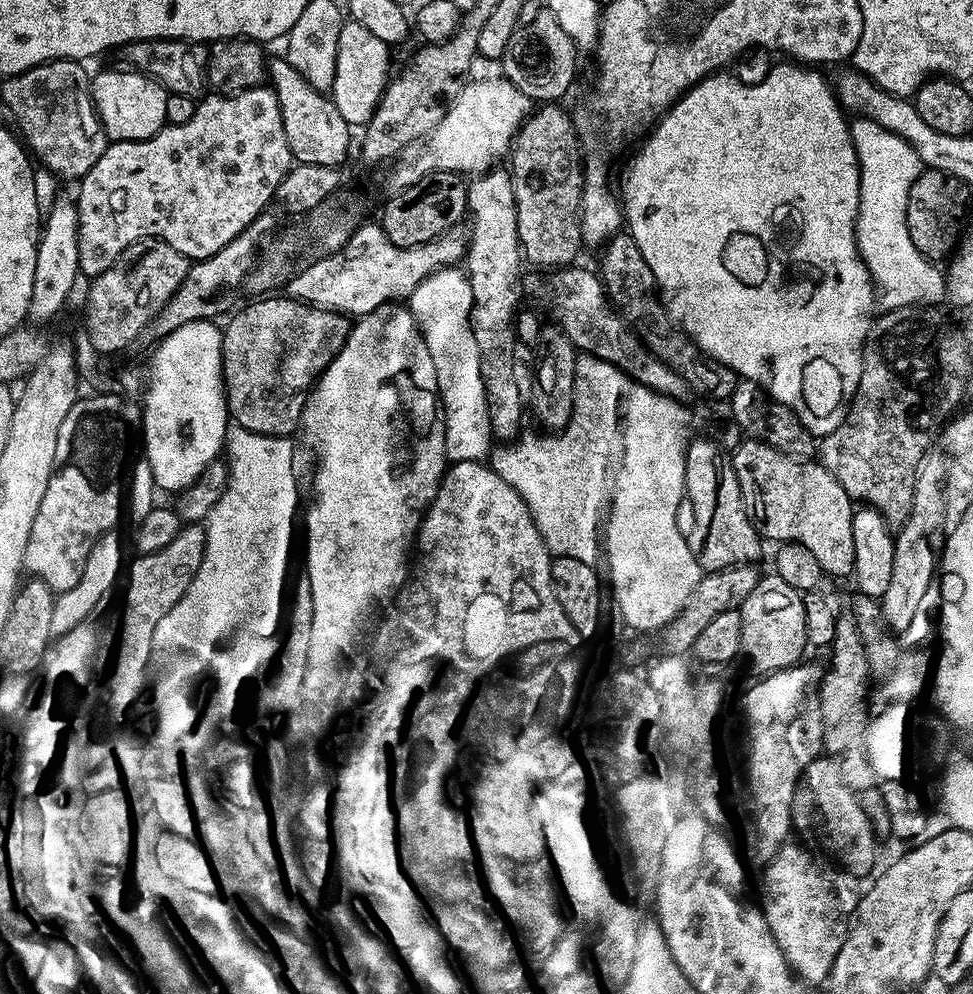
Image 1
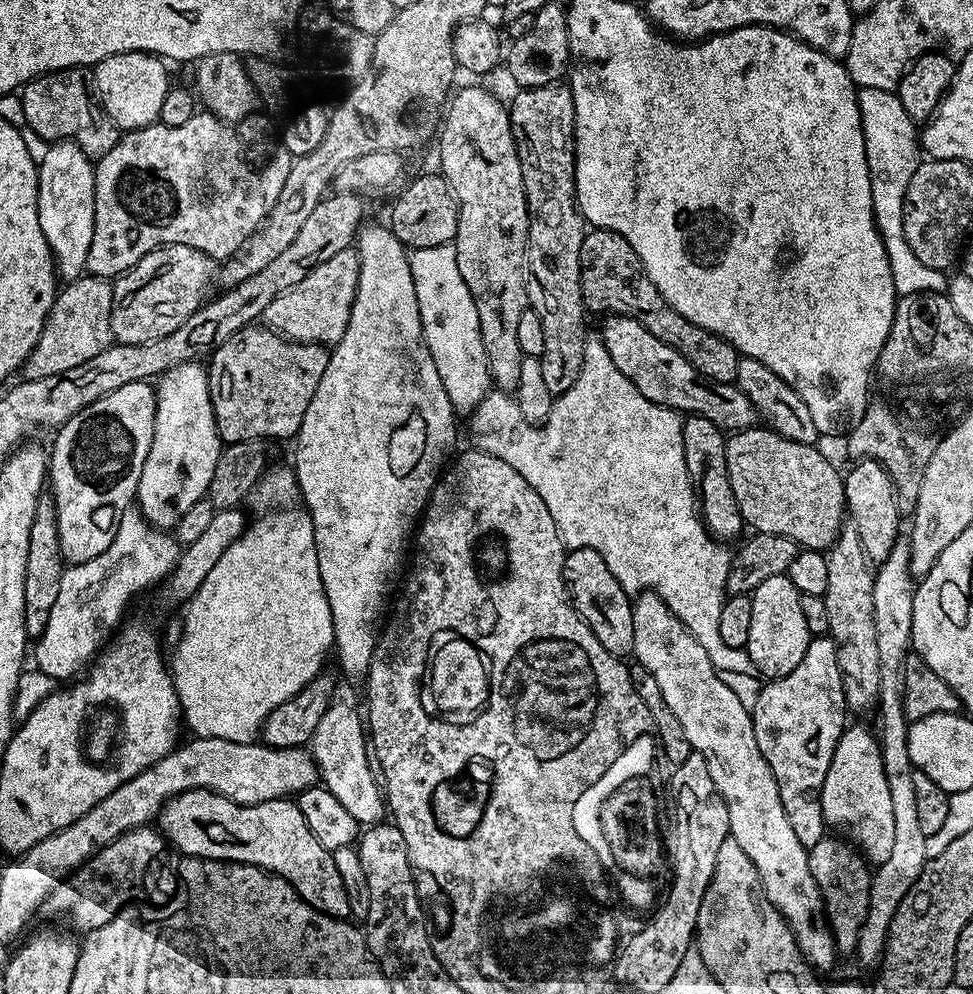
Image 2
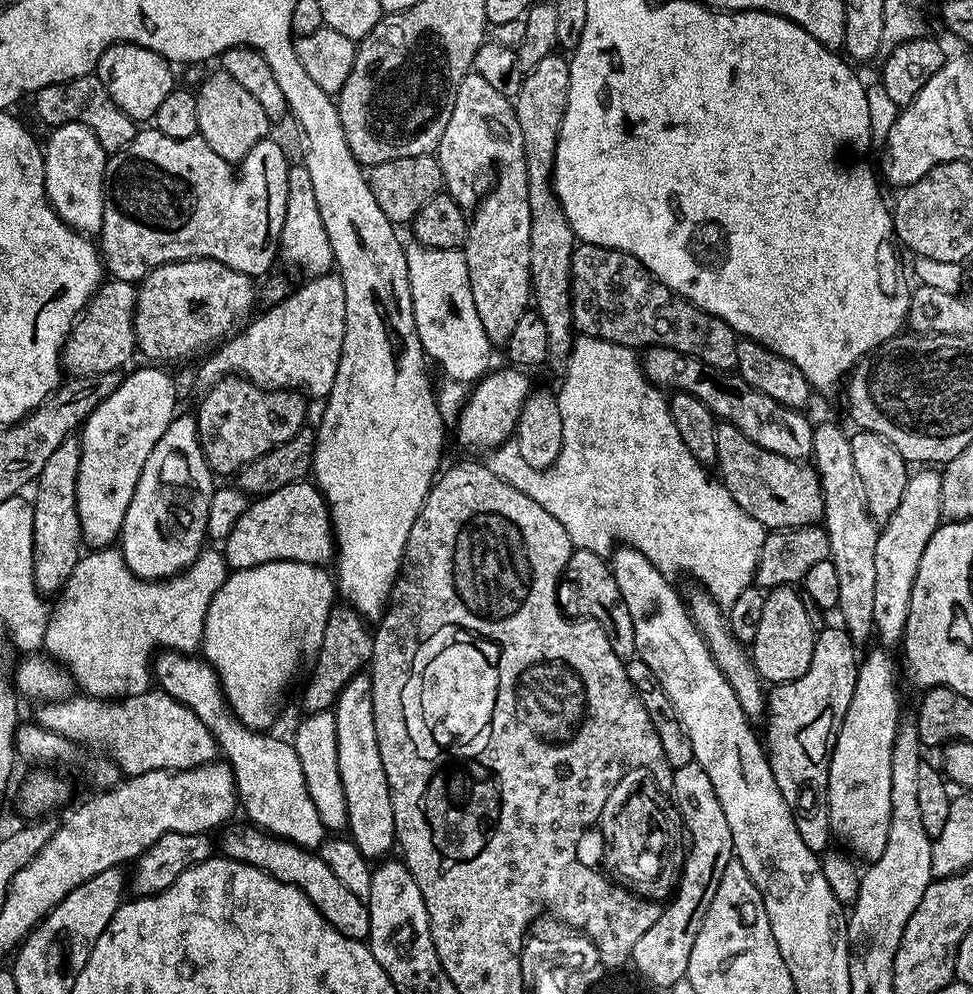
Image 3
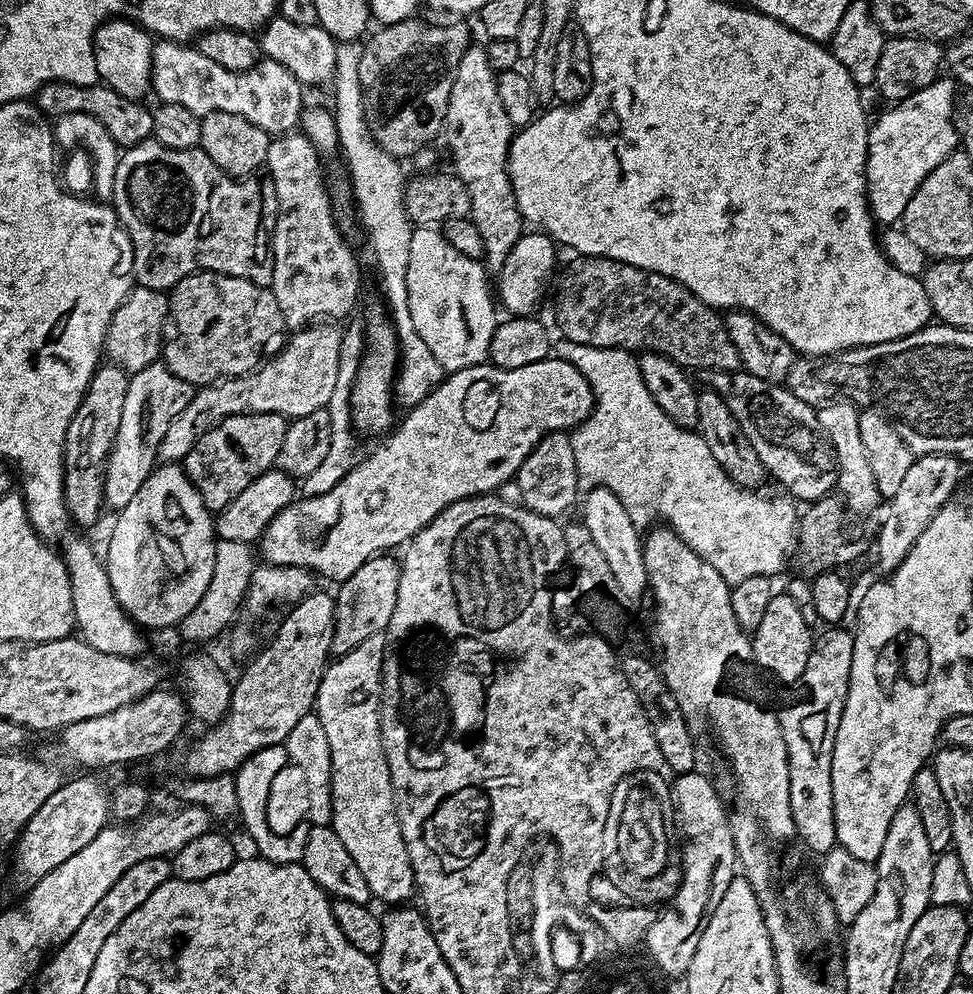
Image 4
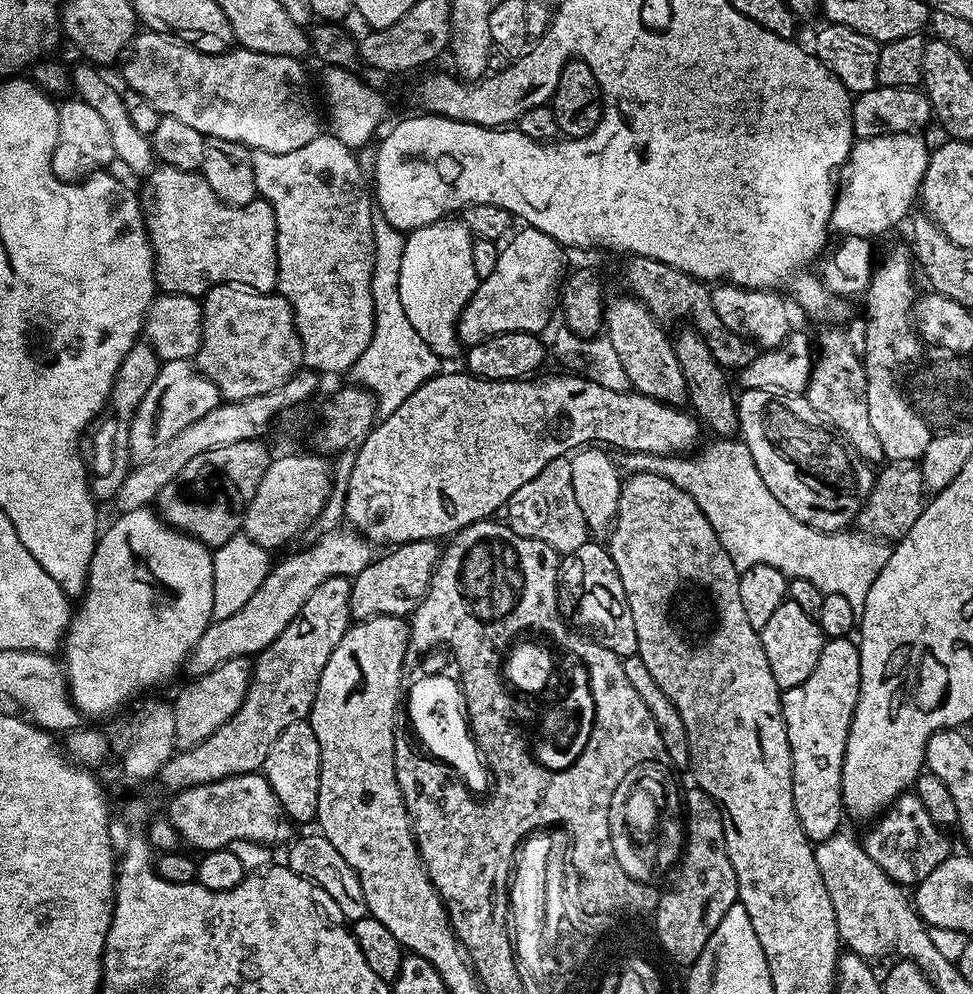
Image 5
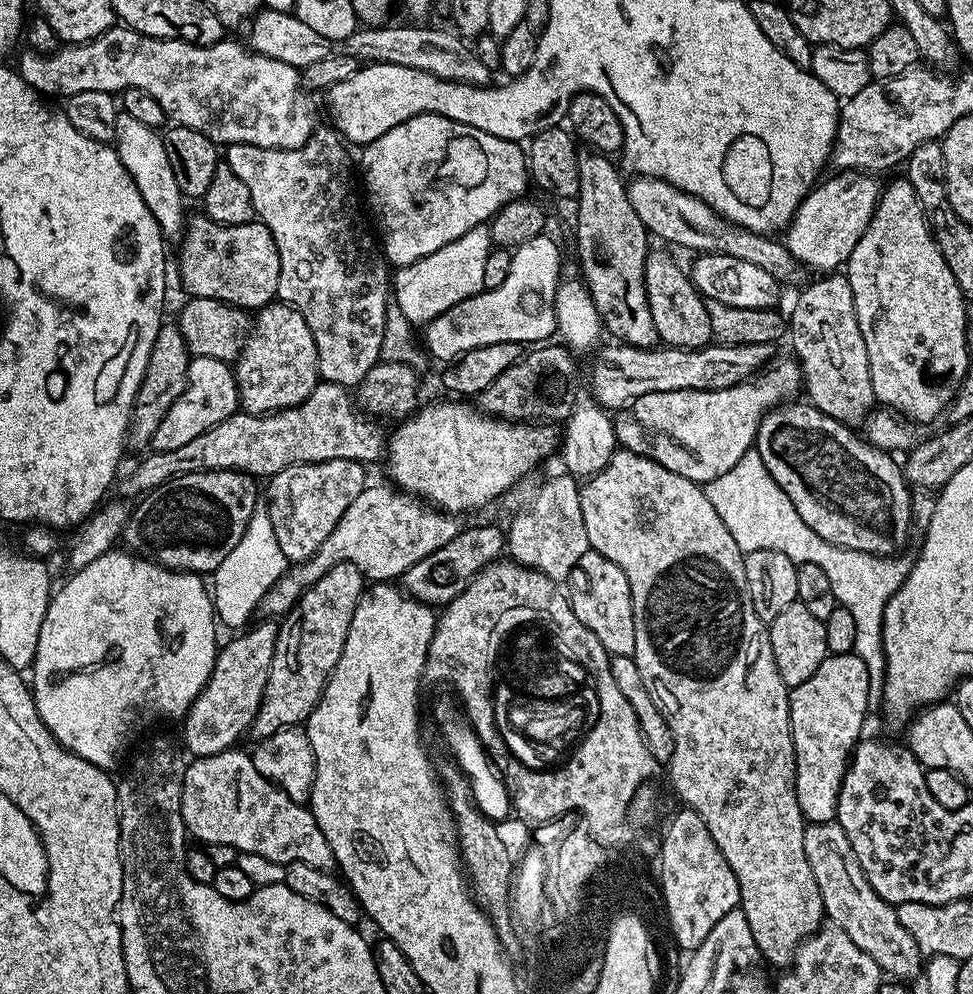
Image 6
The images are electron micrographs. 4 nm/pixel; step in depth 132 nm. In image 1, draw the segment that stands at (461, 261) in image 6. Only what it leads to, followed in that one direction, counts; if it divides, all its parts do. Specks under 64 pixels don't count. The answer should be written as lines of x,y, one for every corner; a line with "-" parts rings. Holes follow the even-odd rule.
459,267
443,268
434,274
430,274
422,282
418,282
418,286
414,290
414,294
409,296
406,301
406,307
412,311
412,316
416,320
416,325
420,328
420,333
424,335
426,346
430,350
430,358
434,358
434,366
438,370
438,382
440,383
440,396
444,400
444,413
446,414
446,457
449,461
458,460
478,460
481,462
489,459
490,453
494,447
494,433
492,431
492,419
490,418
490,406
486,398
486,382
482,378
482,358
478,350
478,342
474,338
474,330
472,329
472,291
470,290
470,282
467,275

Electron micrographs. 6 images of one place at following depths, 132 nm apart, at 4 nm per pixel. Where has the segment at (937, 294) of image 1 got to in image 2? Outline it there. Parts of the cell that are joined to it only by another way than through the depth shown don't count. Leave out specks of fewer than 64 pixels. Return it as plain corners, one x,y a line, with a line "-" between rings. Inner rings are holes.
859,89
858,110
862,118
862,134
866,146
866,162
870,170
870,194
876,228
886,246
886,258
890,258
890,274
894,274
897,297
919,292
943,293
947,289
949,277
941,269
922,266
906,242
904,229
904,199
906,186
914,178
914,170
922,162
922,149
918,139
918,124
906,114
902,102
895,92
886,90

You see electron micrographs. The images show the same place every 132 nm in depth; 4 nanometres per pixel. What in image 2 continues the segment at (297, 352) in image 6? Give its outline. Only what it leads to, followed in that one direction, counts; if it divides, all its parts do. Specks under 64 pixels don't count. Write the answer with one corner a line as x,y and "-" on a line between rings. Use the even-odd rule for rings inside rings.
163,244
150,250
112,284
112,339
117,344
141,344
174,334
190,314
209,299
218,264
202,250
181,244

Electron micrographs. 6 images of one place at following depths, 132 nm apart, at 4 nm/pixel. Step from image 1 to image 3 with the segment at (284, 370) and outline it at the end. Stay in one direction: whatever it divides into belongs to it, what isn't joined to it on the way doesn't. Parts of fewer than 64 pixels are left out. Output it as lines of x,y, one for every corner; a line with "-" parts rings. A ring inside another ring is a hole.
235,374
224,376
213,388
207,389
200,400
200,409
194,412
196,417
196,432
200,435
202,454
206,458
208,467
217,477
239,473
241,468
254,462
262,454
290,442
300,429
305,427
308,416
309,401
296,390
277,390
274,388
260,388
251,384
249,380

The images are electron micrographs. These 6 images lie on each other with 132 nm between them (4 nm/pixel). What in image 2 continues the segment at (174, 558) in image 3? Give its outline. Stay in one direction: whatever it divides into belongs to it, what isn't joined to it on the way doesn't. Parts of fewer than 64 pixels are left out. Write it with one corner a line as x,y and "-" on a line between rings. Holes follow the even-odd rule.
203,363
174,366
159,377
155,390
154,438
146,466
142,466
135,503
153,528
172,530
194,502
207,497
222,441
208,393
208,369

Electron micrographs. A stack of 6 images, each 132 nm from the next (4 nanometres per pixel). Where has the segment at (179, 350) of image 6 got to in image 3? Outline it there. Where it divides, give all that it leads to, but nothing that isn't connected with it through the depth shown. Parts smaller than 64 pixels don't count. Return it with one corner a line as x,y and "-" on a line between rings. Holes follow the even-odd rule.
75,435
67,436
50,454
42,474
34,482
36,498
31,501
33,508
33,582
41,594
63,592
74,566
78,566
82,555
82,537
78,522
78,462
80,442

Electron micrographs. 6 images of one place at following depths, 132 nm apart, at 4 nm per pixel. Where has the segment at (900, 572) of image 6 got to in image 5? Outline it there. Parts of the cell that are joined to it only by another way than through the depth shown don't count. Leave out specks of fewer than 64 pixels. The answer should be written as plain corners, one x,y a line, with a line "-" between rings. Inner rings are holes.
716,438
701,456
651,456
645,452
630,452
623,457
623,467
629,473
657,472
674,482
698,502
702,514
714,526
714,534
722,542
730,562
737,570
755,564
774,566
789,578
806,578
818,590
842,594
859,614
864,608
866,594
874,586
874,578
882,574
882,566
890,558
893,545
879,538
865,538
859,531
819,532
794,518
762,482
748,445
740,438

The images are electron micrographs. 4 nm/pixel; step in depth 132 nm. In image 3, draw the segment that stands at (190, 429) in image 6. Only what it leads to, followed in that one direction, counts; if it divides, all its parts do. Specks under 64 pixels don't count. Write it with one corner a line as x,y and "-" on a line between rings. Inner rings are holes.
148,367
152,368
140,368
125,375
120,385
91,412
78,432
78,522
83,543
92,550
119,541
142,466
146,466
150,450
158,446
158,438
166,434
170,422
178,415
175,382
160,369
163,367

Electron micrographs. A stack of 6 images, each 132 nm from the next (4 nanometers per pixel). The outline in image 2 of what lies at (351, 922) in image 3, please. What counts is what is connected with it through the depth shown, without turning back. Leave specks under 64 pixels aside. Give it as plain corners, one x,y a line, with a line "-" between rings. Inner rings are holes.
205,788
178,794
160,809
158,828
165,841
172,844
184,856
200,856
203,860
226,860
229,864
253,864
281,876
283,880
305,900
315,912
332,916
336,920
348,920
352,916
350,898
346,898
346,886
342,886
342,874
334,866
332,853
318,842
318,838
306,826
302,810
295,799
271,800
261,804
239,804
217,792

